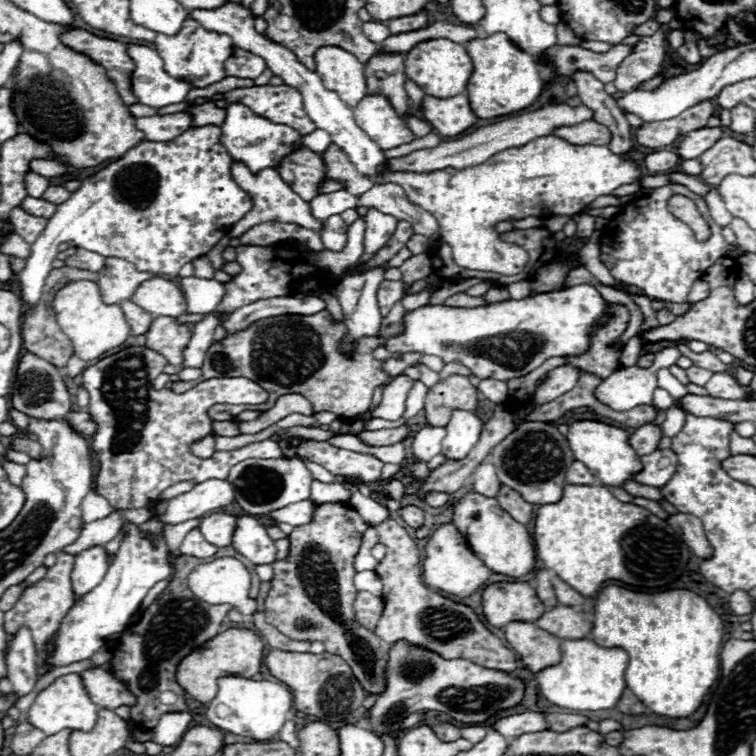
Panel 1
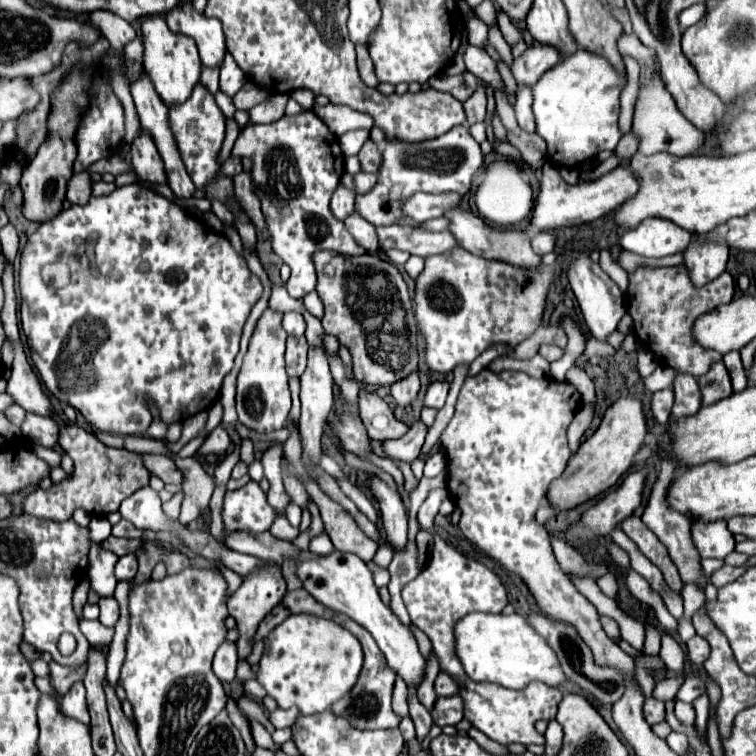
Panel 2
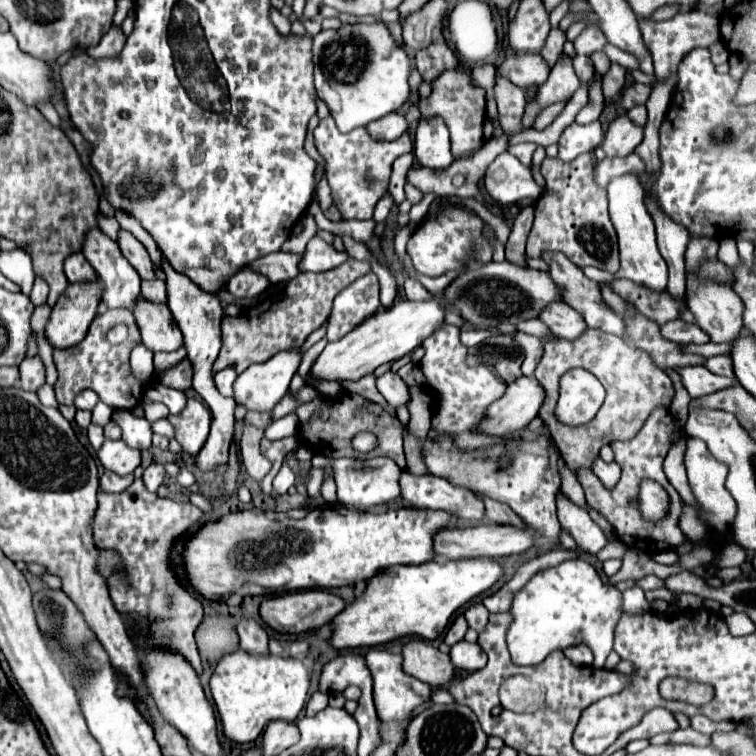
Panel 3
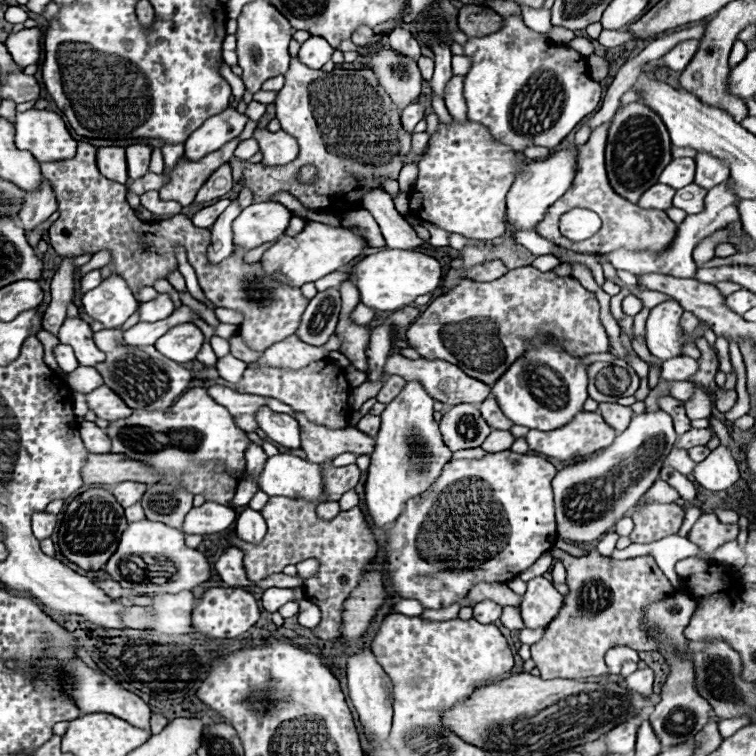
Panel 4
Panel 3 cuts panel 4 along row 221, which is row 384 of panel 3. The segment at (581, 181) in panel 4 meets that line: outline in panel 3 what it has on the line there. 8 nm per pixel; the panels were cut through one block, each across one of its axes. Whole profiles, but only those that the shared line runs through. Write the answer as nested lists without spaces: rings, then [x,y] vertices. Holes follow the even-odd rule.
[[[588,328],[578,340],[562,340],[558,336],[552,336],[548,340],[542,338],[542,348],[542,358],[538,360],[534,370],[534,378],[546,388],[546,400],[540,408],[540,418],[548,426],[548,432],[558,446],[566,468],[570,468],[574,474],[578,474],[578,470],[582,468],[590,470],[602,446],[616,440],[630,440],[642,428],[650,412],[656,406],[668,406],[674,396],[670,378],[664,374],[662,368],[654,364],[654,360],[650,360],[650,354],[634,348],[632,344],[626,344],[614,334]],[[572,368],[588,370],[600,380],[606,390],[606,400],[596,418],[582,428],[568,428],[554,416],[554,406],[558,400],[558,380]]]

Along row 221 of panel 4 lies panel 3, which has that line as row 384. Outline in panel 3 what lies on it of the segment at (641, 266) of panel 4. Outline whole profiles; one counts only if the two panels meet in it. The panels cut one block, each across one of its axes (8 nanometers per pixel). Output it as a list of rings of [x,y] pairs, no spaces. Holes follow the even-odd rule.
[[[684,366],[684,368],[678,368],[678,374],[692,398],[702,398],[712,392],[736,386],[734,378],[712,374],[704,366]]]

